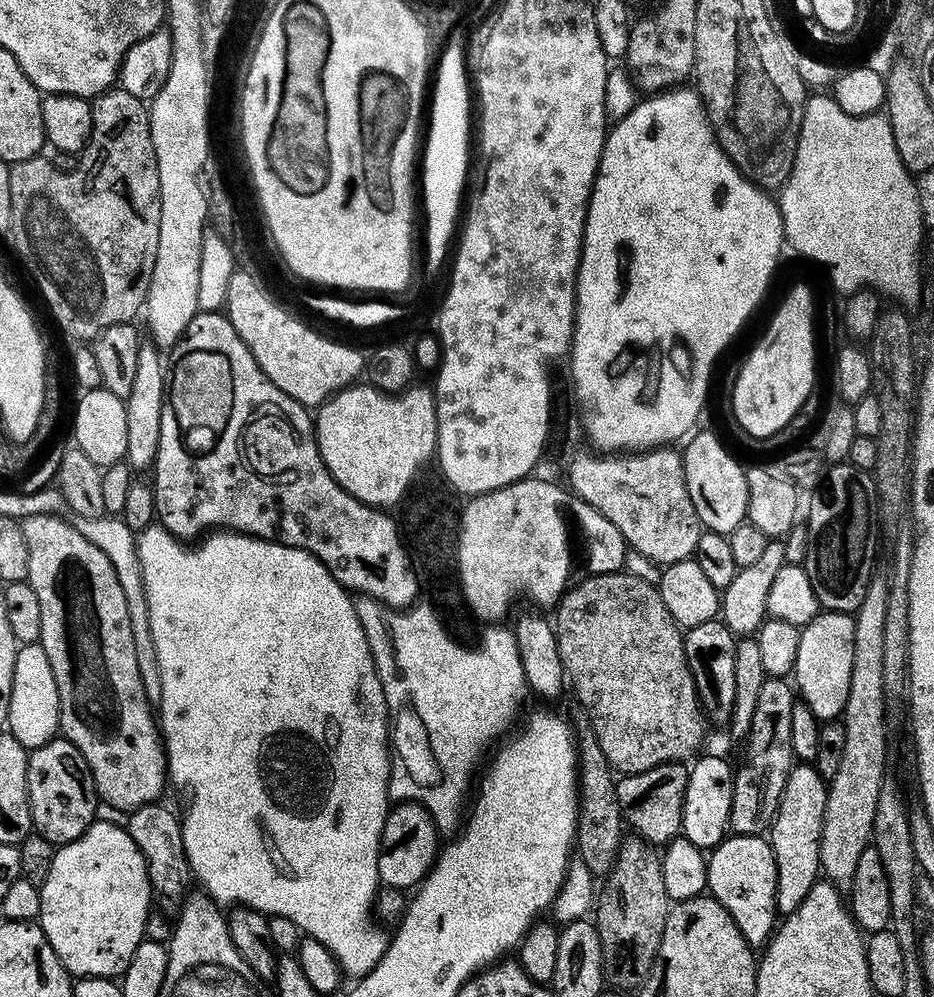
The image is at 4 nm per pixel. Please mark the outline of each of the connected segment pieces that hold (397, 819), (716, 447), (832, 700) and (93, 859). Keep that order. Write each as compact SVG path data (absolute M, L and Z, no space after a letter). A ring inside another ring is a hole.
M400 802L389 811L378 854L378 874L385 889L412 890L432 870L442 847L442 836L432 815L420 804ZM441 839L441 840L440 840Z
M699 432L682 448L686 490L690 494L690 502L694 502L694 510L701 525L707 531L727 534L733 532L739 524L745 523L748 514L746 468L728 453L727 446L714 433Z
M824 610L801 627L794 688L799 699L820 722L843 717L846 698L850 694L850 674L854 670L855 625L856 621L849 613Z
M95 819L79 838L59 845L54 862L50 862L50 874L46 874L46 882L40 885L40 897L42 906L38 923L69 974L76 978L123 977L126 966L130 966L130 958L134 958L134 950L138 950L141 940L145 939L144 927L154 906L142 850L135 845L127 827L120 825L119 828L111 819Z

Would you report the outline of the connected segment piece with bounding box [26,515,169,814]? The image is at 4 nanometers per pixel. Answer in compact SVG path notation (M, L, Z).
M57 515L31 517L28 525L28 580L35 582L32 589L38 594L38 602L42 602L42 634L38 643L46 650L50 670L54 670L54 682L58 682L63 739L78 746L82 758L86 758L96 783L97 797L109 809L117 808L123 814L129 814L147 804L157 803L164 792L164 784L169 783L168 754L164 750L157 717L143 693L126 596L118 584L114 566L102 550Z

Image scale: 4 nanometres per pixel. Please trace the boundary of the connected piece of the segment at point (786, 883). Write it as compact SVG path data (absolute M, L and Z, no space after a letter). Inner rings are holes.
M793 763L792 773L786 778L786 790L782 790L778 814L770 829L774 862L778 866L777 913L798 910L806 894L810 894L817 880L821 879L820 839L827 797L828 780L820 776L819 770L811 763Z

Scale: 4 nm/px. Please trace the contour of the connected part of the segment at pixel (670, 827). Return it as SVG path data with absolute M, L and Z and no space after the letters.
M680 762L659 764L638 774L621 775L615 781L617 801L627 827L653 846L667 846L681 835L682 806L686 794L688 768Z

